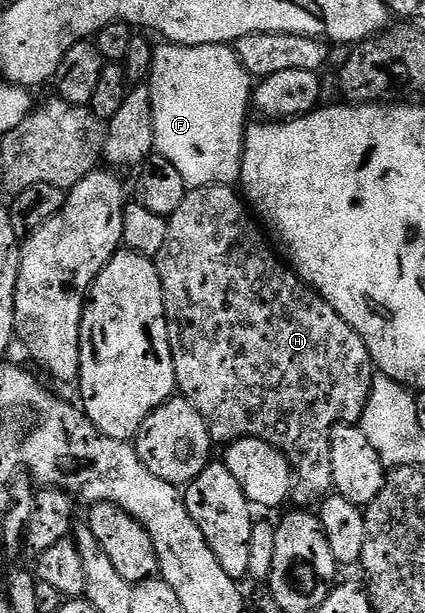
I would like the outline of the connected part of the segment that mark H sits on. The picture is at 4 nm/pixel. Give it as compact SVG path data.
M213 183L204 189L189 189L186 199L182 199L182 207L178 207L178 211L174 211L168 218L166 244L154 260L164 292L164 313L168 317L168 334L176 372L176 388L179 396L186 398L203 415L213 442L231 443L240 437L261 437L264 441L269 441L292 465L295 480L298 482L294 489L295 496L324 499L334 489L332 483L334 463L330 459L332 431L341 423L356 425L363 415L372 390L374 376L372 356L366 343L353 331L350 323L346 323L346 319L342 319L342 315L338 315L338 311L334 311L334 307L330 307L330 303L326 303L311 285L304 284L279 256L276 258L272 254L273 246L271 244L268 246L264 242L265 234L254 217L252 222L251 216L253 217L253 214L249 206L233 186Z

